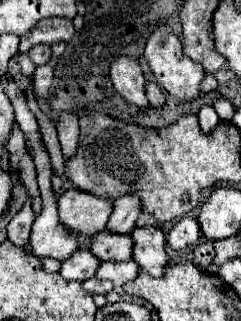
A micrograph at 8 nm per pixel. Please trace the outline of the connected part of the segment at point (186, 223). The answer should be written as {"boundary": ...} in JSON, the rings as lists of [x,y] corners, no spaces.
{"boundary":[[[183,217],[179,219],[179,223],[175,223],[169,231],[167,231],[167,245],[175,251],[195,243],[199,239],[201,231],[199,231],[199,223],[193,217]]]}

